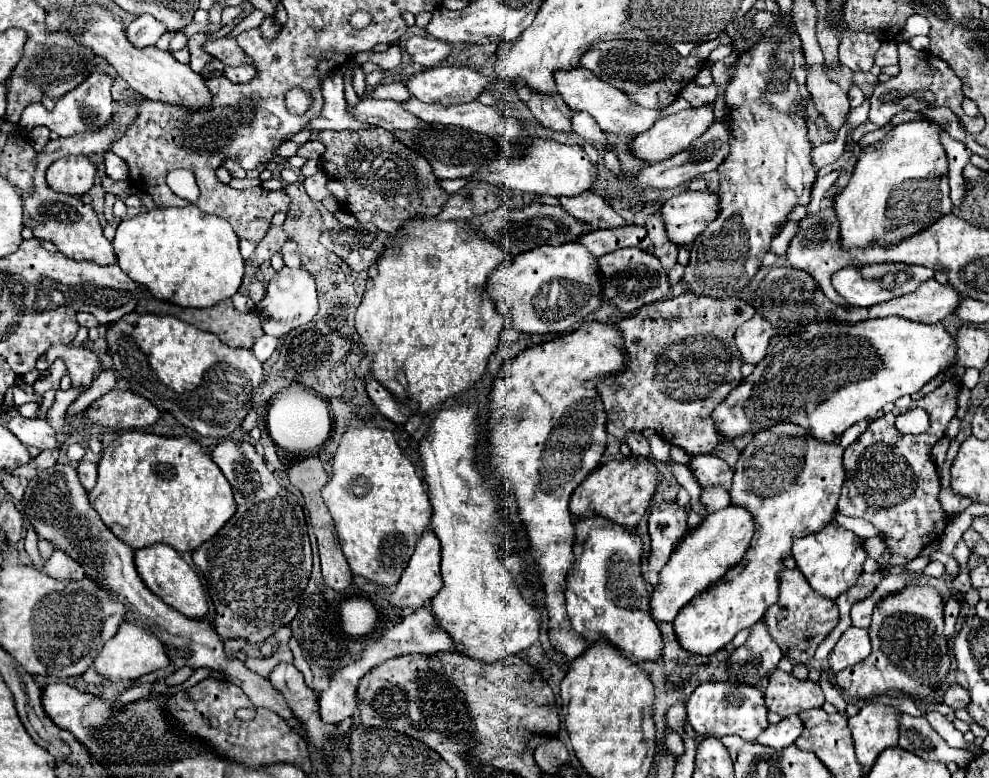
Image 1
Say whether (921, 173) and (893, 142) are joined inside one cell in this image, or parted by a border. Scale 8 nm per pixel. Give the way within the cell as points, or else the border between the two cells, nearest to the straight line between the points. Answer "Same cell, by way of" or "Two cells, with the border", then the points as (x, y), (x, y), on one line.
Same cell, by way of (909, 157)

